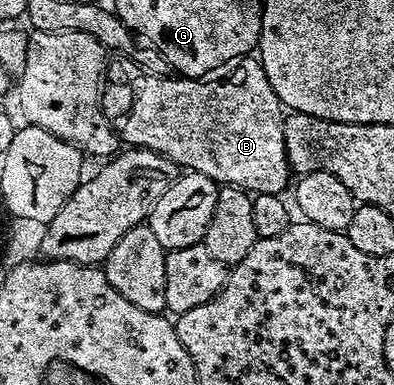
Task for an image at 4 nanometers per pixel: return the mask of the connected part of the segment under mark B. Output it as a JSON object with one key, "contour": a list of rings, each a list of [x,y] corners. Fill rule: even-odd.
{"contour":[[[131,57],[118,58],[111,58],[106,65],[102,111],[123,144],[146,147],[168,157],[187,172],[195,171],[214,183],[240,187],[254,195],[282,195],[285,187],[287,190],[291,186],[292,172],[286,162],[284,145],[284,108],[257,58],[243,58],[233,68],[235,71],[219,83],[214,77],[188,79],[154,75]]]}

